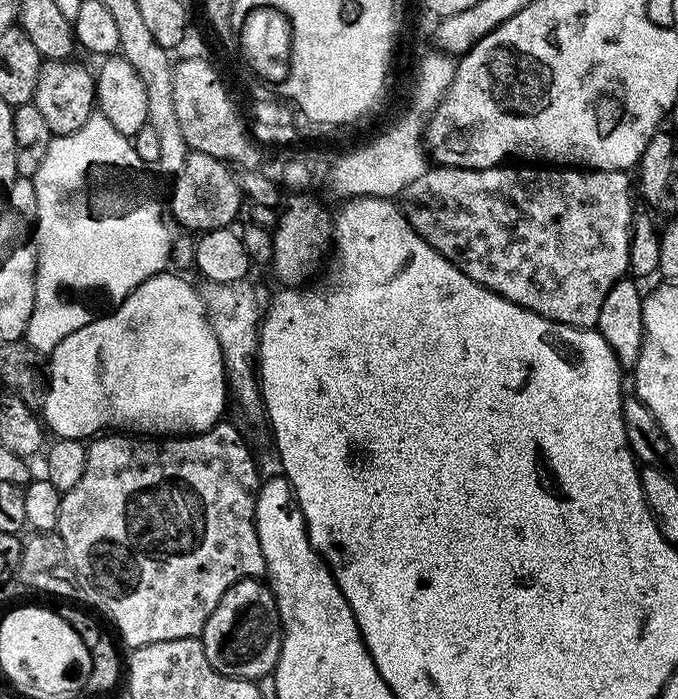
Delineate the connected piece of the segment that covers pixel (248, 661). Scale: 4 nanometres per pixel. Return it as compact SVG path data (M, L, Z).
M256 578L234 582L234 586L222 594L218 606L214 606L214 614L210 614L198 637L206 662L223 676L258 682L263 676L275 673L282 635L280 615L271 587L260 583L264 582Z

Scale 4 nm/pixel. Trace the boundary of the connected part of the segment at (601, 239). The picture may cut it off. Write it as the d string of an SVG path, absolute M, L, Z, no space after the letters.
M443 166L429 167L402 194L402 211L408 217L408 225L438 254L446 257L451 264L466 278L478 282L483 288L490 289L494 294L530 310L547 320L565 324L571 328L595 329L598 314L602 311L602 301L606 294L610 294L610 286L614 282L625 279L630 269L630 242L632 241L632 222L634 207L632 208L632 180L627 171L598 172L595 170L581 170L576 166L497 166L494 168L446 168Z

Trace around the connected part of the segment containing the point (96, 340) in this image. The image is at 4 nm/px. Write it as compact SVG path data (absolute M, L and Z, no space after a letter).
M165 270L156 276L146 278L132 291L125 300L115 305L105 316L97 315L86 326L74 330L50 354L52 365L48 368L48 393L44 396L44 412L42 420L49 429L56 431L55 435L62 440L83 440L95 437L105 430L123 430L128 434L143 434L148 438L175 438L189 434L199 434L210 430L214 425L221 423L224 412L224 399L230 396L230 389L224 371L222 350L218 346L218 338L214 338L214 330L208 321L204 303L200 297L197 285L175 276L172 270Z

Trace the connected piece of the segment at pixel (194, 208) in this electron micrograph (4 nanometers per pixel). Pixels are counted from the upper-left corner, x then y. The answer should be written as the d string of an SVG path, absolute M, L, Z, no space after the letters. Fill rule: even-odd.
M189 151L182 170L175 173L172 184L172 214L184 228L195 234L227 228L246 201L246 192L232 177L233 169L225 161L210 158L210 154Z

